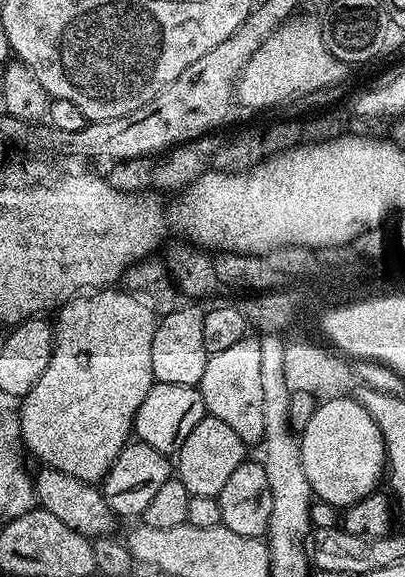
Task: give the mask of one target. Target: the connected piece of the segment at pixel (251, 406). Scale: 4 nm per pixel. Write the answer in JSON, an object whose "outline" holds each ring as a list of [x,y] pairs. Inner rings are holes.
{"outline":[[[247,335],[240,343],[206,358],[202,376],[202,398],[209,416],[220,419],[240,435],[247,447],[254,447],[265,435],[263,414],[263,384],[260,383],[261,343],[257,336]]]}

